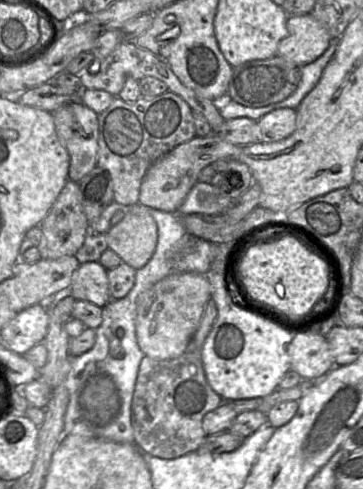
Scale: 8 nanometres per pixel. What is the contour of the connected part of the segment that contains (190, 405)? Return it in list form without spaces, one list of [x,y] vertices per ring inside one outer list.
[[[210,299],[197,331],[180,357],[154,360],[144,356],[141,360],[131,403],[131,425],[134,444],[143,453],[176,459],[197,451],[207,437],[202,420],[224,402],[207,382],[202,364],[202,348],[216,318],[217,307]]]

